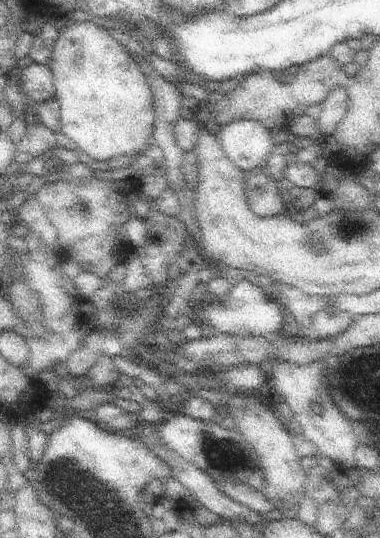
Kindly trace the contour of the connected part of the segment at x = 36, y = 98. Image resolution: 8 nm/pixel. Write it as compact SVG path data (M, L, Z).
M30 64L28 68L24 68L20 74L20 84L24 88L24 96L36 106L54 98L54 82L46 66Z

